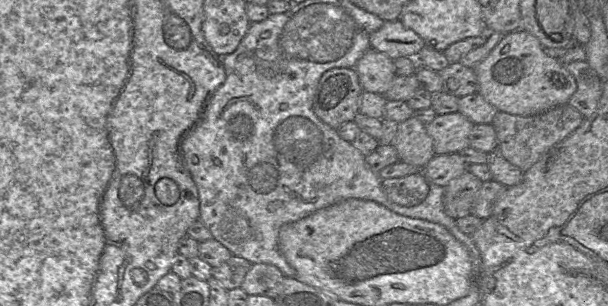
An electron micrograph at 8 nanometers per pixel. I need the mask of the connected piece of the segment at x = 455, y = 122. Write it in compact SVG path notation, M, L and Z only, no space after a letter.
M460 112L436 115L426 125L435 155L458 153L469 147L474 124Z

